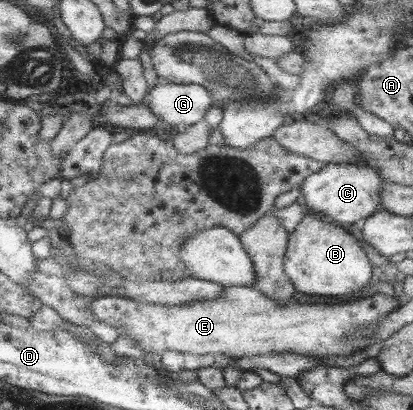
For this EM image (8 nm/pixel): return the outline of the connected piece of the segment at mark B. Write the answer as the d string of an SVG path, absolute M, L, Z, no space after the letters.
M311 212L300 220L288 236L283 270L297 291L308 295L360 293L373 274L366 252L348 229Z

